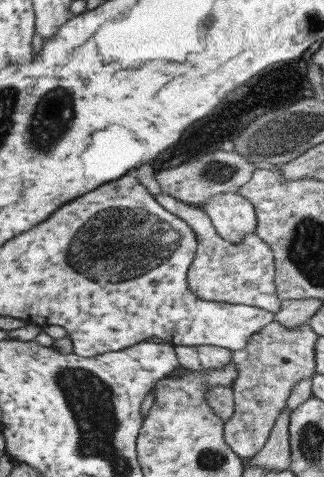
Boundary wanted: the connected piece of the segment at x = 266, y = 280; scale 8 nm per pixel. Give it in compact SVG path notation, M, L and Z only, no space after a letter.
M165 193L156 194L155 200L188 224L196 235L196 255L187 271L190 291L204 300L229 305L247 305L273 315L277 314L281 300L277 297L274 282L274 257L270 248L257 235L249 234L239 244L233 244L219 235L207 214L199 207L182 203Z

